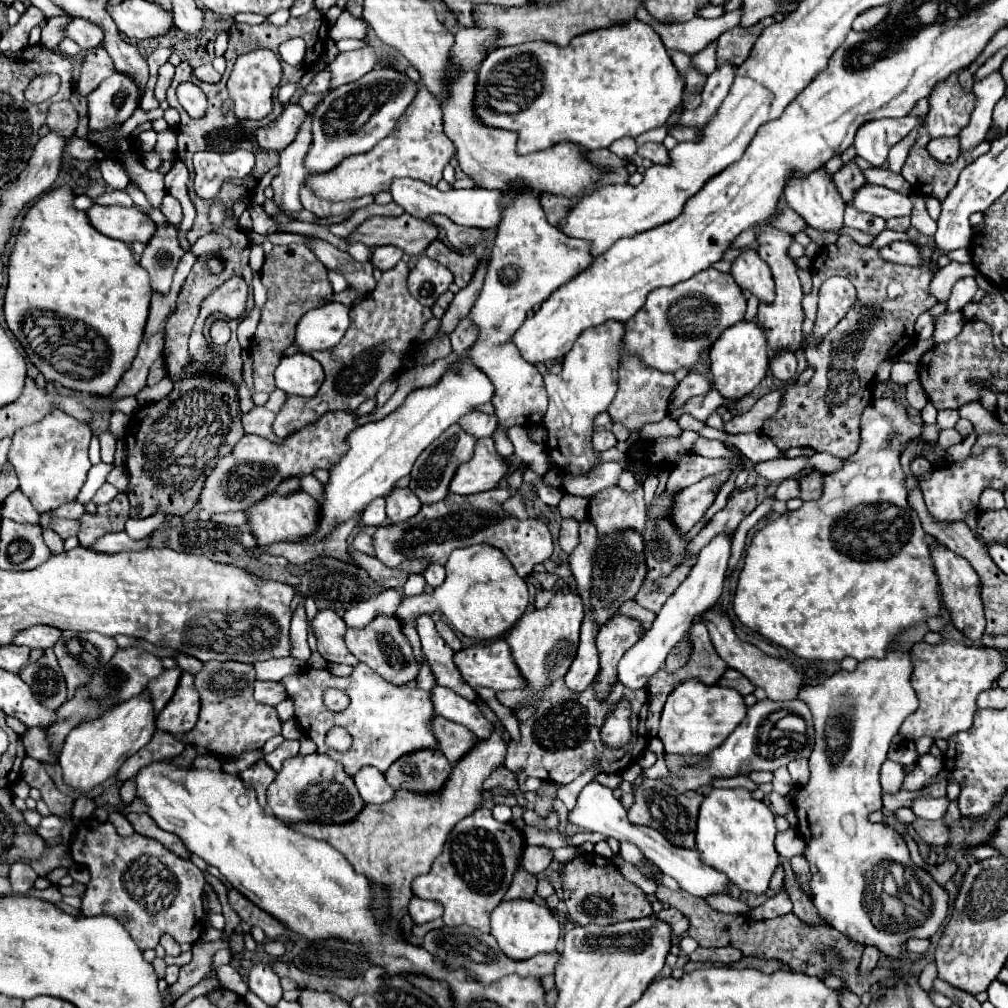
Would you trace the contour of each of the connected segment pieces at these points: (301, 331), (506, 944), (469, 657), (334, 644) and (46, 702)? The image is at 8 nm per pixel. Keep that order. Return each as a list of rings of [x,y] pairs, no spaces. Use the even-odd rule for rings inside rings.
[[[327,303],[305,313],[295,329],[293,347],[301,353],[325,351],[335,347],[349,327],[349,307],[343,303]]]
[[[527,899],[501,901],[491,913],[491,935],[497,939],[501,951],[509,959],[523,961],[539,953],[555,953],[561,935],[561,925],[547,907],[535,905],[533,901]]]
[[[503,639],[485,645],[471,645],[455,653],[455,665],[461,677],[473,687],[489,687],[493,691],[521,689],[525,681],[517,673],[511,649]]]
[[[331,609],[319,611],[313,617],[311,627],[317,637],[317,651],[323,655],[323,659],[327,659],[331,663],[357,665],[357,659],[351,655],[351,651],[345,647],[345,641],[343,641],[347,627],[335,611],[331,611]]]
[[[45,649],[45,653],[35,663],[21,669],[19,675],[43,707],[57,709],[67,699],[67,685],[53,649]]]

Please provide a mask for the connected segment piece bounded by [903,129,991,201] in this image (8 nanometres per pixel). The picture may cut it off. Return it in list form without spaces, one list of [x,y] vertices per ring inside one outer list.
[[[925,129],[919,131],[919,139],[913,145],[905,165],[903,165],[903,177],[911,183],[915,193],[921,193],[925,197],[935,197],[939,201],[945,201],[947,193],[957,185],[959,173],[963,171],[963,167],[967,167],[969,163],[973,163],[979,155],[989,151],[989,143],[983,141],[981,145],[977,145],[977,149],[959,155],[959,159],[955,163],[939,163],[933,157],[927,155],[925,145],[929,143],[929,135],[925,133]]]

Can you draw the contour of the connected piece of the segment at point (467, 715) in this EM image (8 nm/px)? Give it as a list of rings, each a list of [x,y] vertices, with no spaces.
[[[435,685],[431,689],[431,703],[433,703],[437,715],[465,725],[479,739],[489,737],[493,731],[493,725],[481,715],[481,711],[477,709],[477,705],[473,701],[457,695],[455,691],[449,691],[447,687]]]

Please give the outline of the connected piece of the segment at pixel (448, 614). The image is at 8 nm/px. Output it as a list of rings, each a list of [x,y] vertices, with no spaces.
[[[489,543],[455,549],[445,563],[445,571],[445,581],[437,585],[431,593],[403,597],[395,613],[401,623],[407,623],[409,619],[415,619],[423,613],[433,615],[439,611],[445,621],[463,635],[473,639],[493,639],[509,631],[529,605],[527,583],[517,575],[509,559]]]

